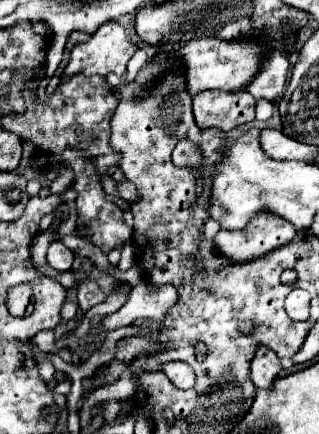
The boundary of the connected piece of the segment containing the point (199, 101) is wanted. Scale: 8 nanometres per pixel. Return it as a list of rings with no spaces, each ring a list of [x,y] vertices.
[[[244,89],[240,91],[202,91],[192,99],[194,117],[200,129],[222,129],[232,131],[238,125],[254,121],[256,99]]]

